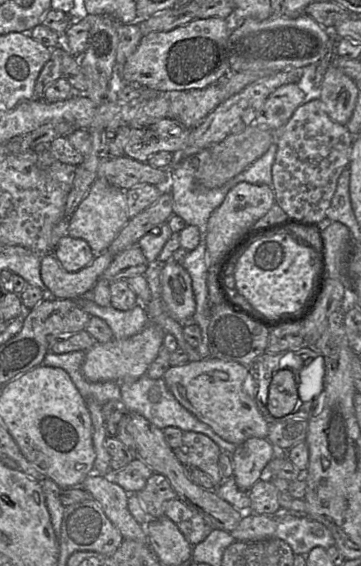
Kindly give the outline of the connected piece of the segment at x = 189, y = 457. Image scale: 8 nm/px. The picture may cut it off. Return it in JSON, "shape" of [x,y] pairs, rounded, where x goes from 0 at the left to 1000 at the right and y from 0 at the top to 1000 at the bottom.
{"shape":[[[507,763],[501,786],[479,797],[507,822],[537,823],[568,834],[598,860],[618,850],[604,823],[615,795],[571,769]]]}

